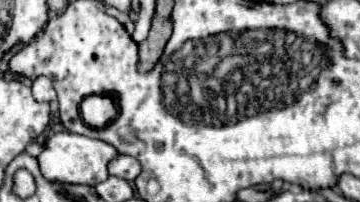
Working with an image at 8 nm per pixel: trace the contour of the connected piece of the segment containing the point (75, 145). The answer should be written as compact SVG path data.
M59 132L51 138L47 138L45 142L45 150L37 156L39 166L41 166L41 174L47 180L53 182L67 182L67 184L87 184L87 186L97 186L99 182L103 182L109 172L107 172L107 164L117 156L117 148L113 148L111 144L105 144L103 140L95 140L95 138L87 138L87 136L79 136L79 134L71 134L71 132Z

